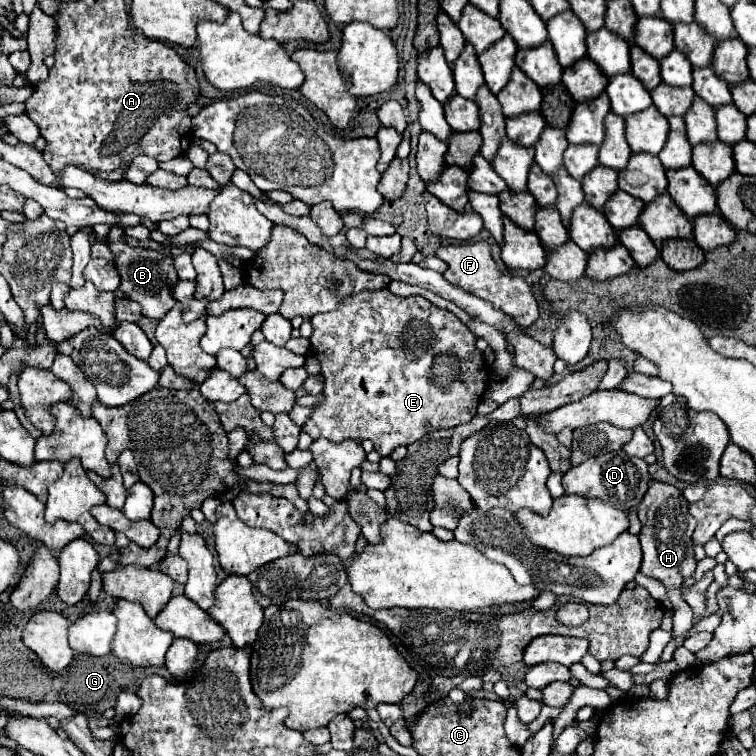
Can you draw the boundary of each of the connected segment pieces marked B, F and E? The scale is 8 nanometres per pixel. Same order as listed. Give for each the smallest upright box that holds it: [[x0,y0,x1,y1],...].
[[109,229,179,319],[435,241,539,329],[301,289,489,457]]

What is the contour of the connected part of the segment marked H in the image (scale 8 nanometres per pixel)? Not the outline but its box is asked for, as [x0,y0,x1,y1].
[637,479,697,637]

